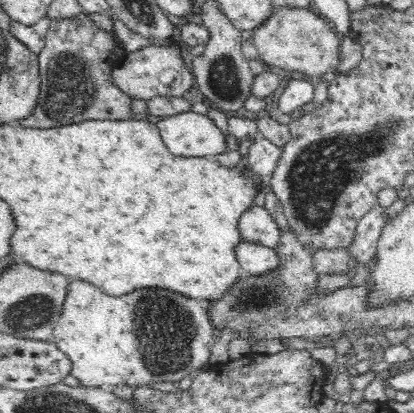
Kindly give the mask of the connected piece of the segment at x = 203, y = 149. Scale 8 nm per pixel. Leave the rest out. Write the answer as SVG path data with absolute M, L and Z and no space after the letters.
M189 110L163 117L156 126L175 156L224 159L228 152L225 132L207 115Z

